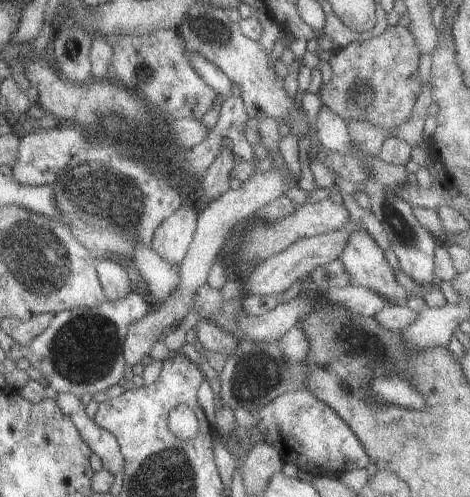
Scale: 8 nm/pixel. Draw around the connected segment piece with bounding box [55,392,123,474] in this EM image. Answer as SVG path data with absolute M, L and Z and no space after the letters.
M67 392L67 394L57 394L55 396L59 410L71 418L73 426L77 428L81 440L89 446L91 454L97 454L99 460L103 462L103 468L111 474L117 474L123 470L123 456L119 452L117 440L111 432L101 430L83 410L85 406L81 404L81 398L77 398L75 394Z

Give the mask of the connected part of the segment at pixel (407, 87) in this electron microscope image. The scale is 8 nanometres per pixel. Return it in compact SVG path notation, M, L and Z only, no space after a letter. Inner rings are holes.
M387 26L379 36L365 42L347 42L337 52L331 52L331 80L321 84L319 98L325 108L345 120L365 120L381 128L395 128L411 116L411 108L421 94L417 78L417 58L413 36L405 26Z

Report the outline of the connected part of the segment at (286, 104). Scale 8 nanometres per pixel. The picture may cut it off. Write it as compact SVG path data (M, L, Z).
M191 4L177 32L183 38L185 52L203 56L213 66L217 66L229 78L231 84L241 86L241 100L243 100L249 122L269 116L275 122L289 122L291 134L295 136L307 134L307 120L303 112L297 112L293 108L293 98L289 98L287 92L283 90L283 80L275 76L273 66L269 64L267 52L255 40L243 36L239 24L231 22L225 10L213 8L207 4Z

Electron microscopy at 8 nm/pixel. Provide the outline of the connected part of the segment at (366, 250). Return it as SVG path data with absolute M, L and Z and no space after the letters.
M357 228L355 232L351 232L351 236L347 238L347 244L343 248L343 252L339 254L339 260L343 262L347 274L349 274L349 282L351 286L361 286L361 288L369 288L373 292L377 292L379 296L385 296L385 300L389 304L405 304L407 292L395 282L395 270L389 268L387 258L383 256L383 250L371 240L369 232L365 232L363 228Z

